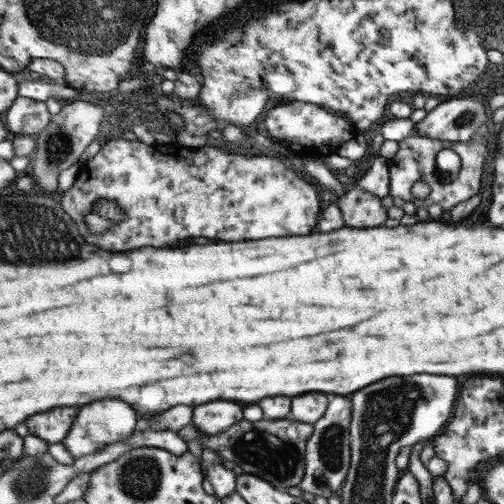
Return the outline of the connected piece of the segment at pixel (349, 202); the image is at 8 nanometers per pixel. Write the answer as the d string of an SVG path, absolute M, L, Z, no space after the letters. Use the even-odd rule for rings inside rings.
M358 186L350 187L344 196L340 195L336 204L344 214L346 227L370 228L388 220L387 209L382 205L381 198Z

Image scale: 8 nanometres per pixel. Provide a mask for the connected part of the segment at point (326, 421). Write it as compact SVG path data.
M332 396L322 418L314 422L315 432L306 448L306 471L301 487L306 492L328 498L339 493L351 465L350 420L352 401L346 396Z

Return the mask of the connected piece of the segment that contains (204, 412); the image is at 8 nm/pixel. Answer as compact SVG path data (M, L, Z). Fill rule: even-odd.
M218 400L196 408L196 426L208 434L220 434L244 420L244 406L230 400Z

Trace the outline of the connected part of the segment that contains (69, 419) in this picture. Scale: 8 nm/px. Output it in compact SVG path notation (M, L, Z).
M56 408L56 412L44 412L44 416L32 416L28 420L30 430L51 444L64 443L75 427L80 408Z

